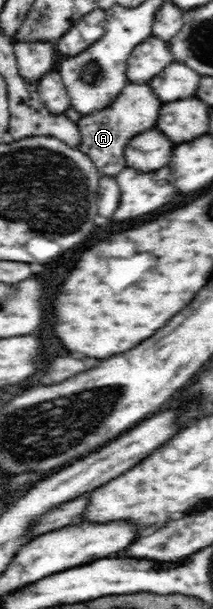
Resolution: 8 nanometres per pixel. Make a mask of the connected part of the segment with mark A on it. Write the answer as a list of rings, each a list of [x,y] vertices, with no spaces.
[[[127,84],[127,88],[123,88],[123,92],[119,94],[119,100],[115,100],[104,110],[89,114],[89,116],[83,115],[77,122],[81,135],[81,144],[77,148],[91,156],[91,160],[95,162],[95,166],[99,168],[101,174],[115,176],[117,172],[121,172],[127,166],[125,158],[123,158],[125,146],[129,144],[129,140],[133,136],[155,126],[159,108],[161,108],[161,104],[159,104],[159,100],[155,100],[155,96],[151,96],[149,84],[143,84],[143,88],[139,88],[139,84]]]

